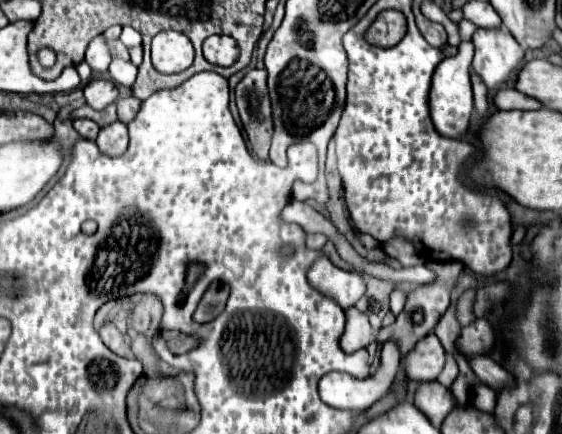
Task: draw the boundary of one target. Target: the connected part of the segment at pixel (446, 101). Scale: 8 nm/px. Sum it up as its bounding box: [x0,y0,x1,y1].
[429,41,473,137]

